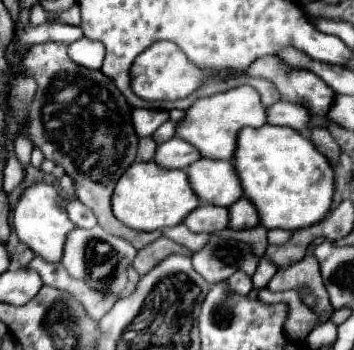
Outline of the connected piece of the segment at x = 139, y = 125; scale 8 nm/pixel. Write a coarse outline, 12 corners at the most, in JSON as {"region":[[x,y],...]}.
{"region":[[134,109],[138,137],[152,135],[166,121],[164,109]]}

